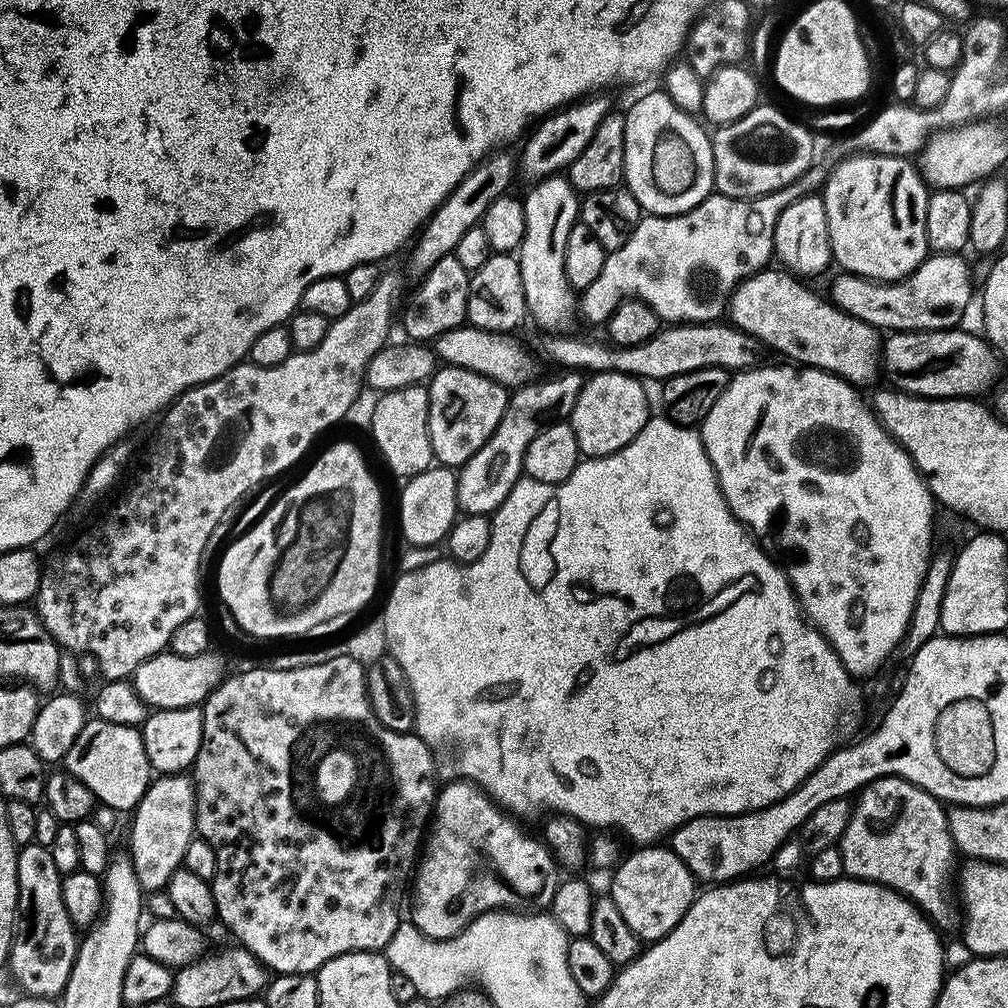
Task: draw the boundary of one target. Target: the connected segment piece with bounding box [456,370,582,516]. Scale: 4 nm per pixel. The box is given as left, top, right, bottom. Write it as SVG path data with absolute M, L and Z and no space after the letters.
M564 370L550 380L536 380L515 389L508 400L502 421L495 427L494 434L483 444L474 457L468 459L458 470L456 501L466 514L490 516L506 500L506 495L523 477L525 452L540 430L552 421L564 422L571 417L582 376L576 370Z

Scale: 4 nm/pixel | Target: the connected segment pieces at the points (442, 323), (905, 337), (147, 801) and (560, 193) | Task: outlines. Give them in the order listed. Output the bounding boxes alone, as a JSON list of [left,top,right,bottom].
[[402,254,471,342],[882,326,1001,400],[128,774,196,893],[518,174,580,334]]

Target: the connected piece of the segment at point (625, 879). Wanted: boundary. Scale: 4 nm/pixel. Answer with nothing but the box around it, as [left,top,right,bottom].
[608,846,696,943]

